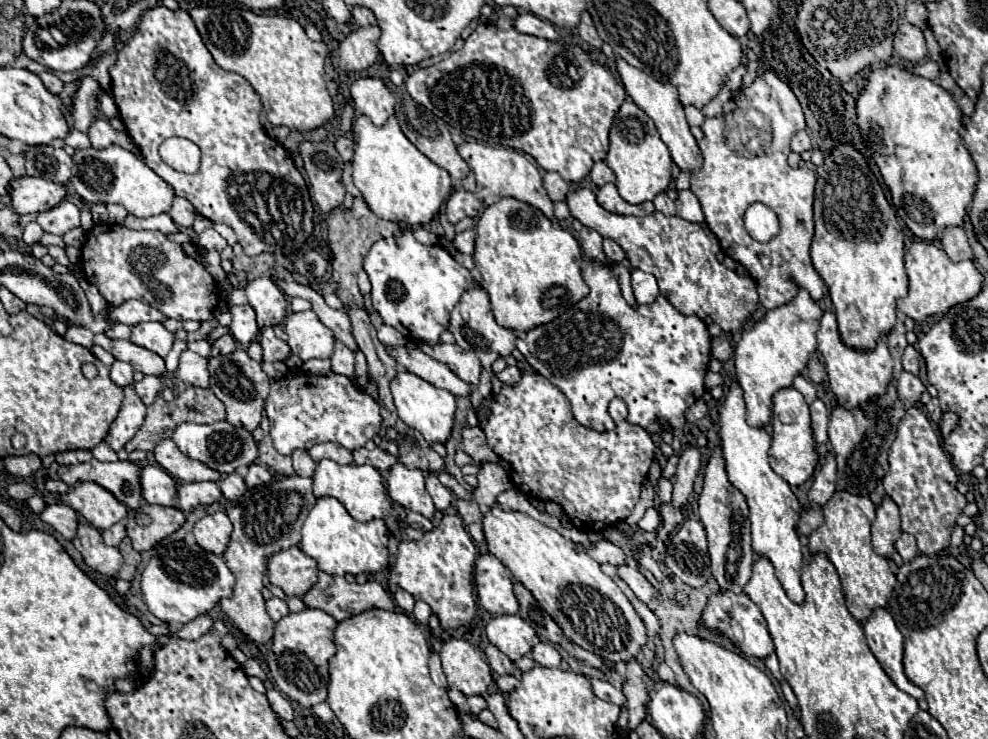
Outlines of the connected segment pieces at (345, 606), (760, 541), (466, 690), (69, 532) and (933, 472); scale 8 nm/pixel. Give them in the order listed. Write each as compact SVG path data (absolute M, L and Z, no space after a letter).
M318 572L318 582L302 596L302 602L306 604L306 608L318 608L324 610L326 614L330 614L334 620L344 620L350 618L358 612L364 612L366 608L382 608L382 610L394 610L394 600L392 594L388 594L378 582L346 582L344 576L330 576L326 572Z
M736 378L730 380L728 392L720 406L718 428L720 428L718 438L720 438L722 456L726 460L728 478L732 486L746 498L746 504L750 508L754 554L766 556L774 564L776 576L782 582L786 594L794 602L802 602L804 590L800 586L800 568L804 564L804 554L794 528L802 508L798 498L790 490L790 486L768 464L768 448L772 440L770 434L762 426L750 426L746 422L746 406L742 398L742 388Z
M462 638L444 642L440 658L448 684L454 690L460 690L464 696L486 696L494 684L492 670L484 658L484 652Z
M48 504L42 512L40 512L40 520L44 520L46 524L54 526L56 532L60 532L64 538L72 540L76 534L76 524L78 524L78 516L76 512L66 506L66 504Z
M902 372L898 378L898 398L904 404L906 416L902 418L896 440L890 446L890 470L884 476L886 494L898 504L902 532L912 534L918 542L918 550L926 556L934 556L950 546L950 534L956 526L956 518L968 504L966 498L956 490L958 476L950 464L946 452L940 446L940 434L920 410L920 396L924 384L920 378Z

